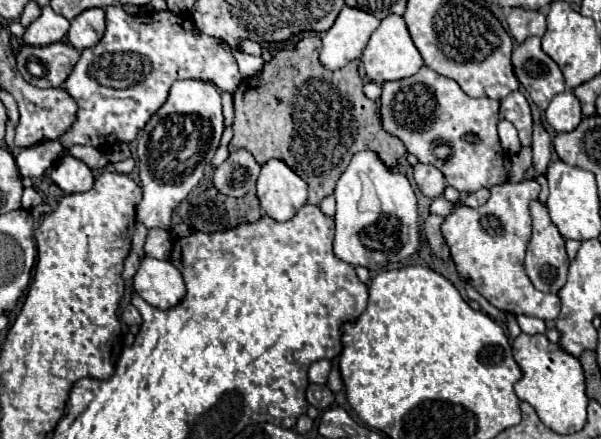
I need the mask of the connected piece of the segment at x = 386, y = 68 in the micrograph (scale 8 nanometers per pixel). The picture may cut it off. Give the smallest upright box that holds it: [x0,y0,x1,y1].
[362,16,424,84]

